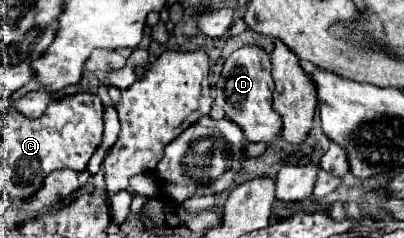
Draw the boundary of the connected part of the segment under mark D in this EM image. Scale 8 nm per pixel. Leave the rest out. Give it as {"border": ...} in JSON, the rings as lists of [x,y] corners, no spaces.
{"border":[[[243,46],[235,50],[223,64],[221,78],[217,80],[215,104],[225,110],[225,116],[237,122],[245,130],[247,142],[267,142],[273,144],[281,130],[281,116],[271,104],[273,100],[273,80],[271,80],[271,60],[269,52],[259,46]]]}

